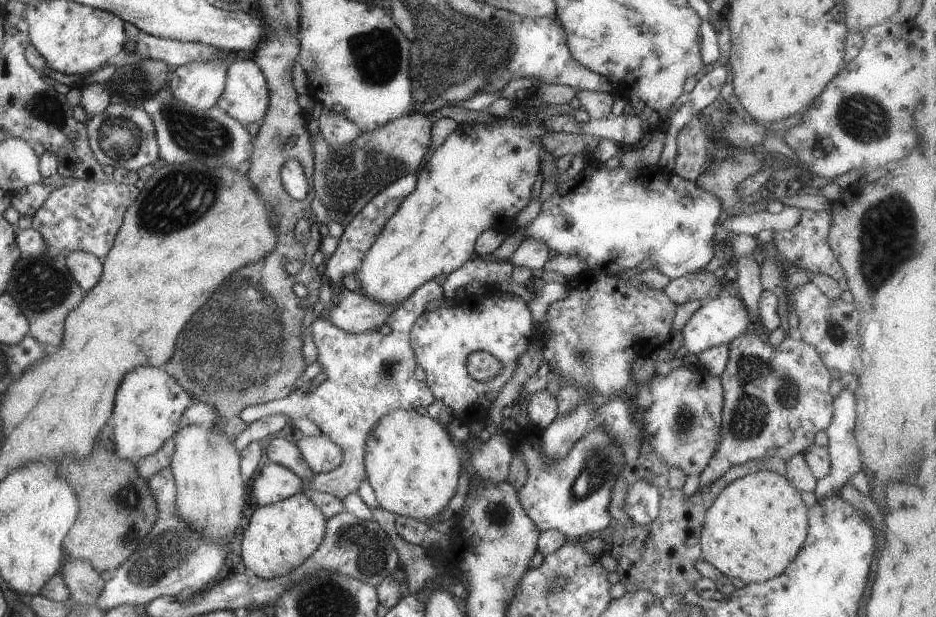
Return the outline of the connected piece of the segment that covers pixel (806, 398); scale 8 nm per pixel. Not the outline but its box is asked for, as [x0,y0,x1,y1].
[699,332,834,490]

